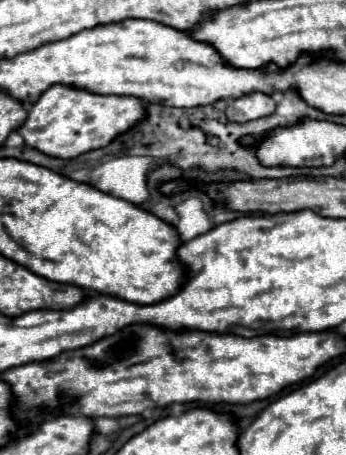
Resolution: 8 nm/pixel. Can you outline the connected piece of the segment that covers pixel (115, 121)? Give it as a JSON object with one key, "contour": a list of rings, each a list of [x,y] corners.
{"contour":[[[51,86],[29,110],[27,120],[17,132],[23,136],[25,146],[35,148],[53,158],[77,158],[83,152],[103,148],[119,132],[135,126],[145,118],[145,108],[141,100],[131,100],[131,96],[99,96],[87,90],[71,86]]]}

